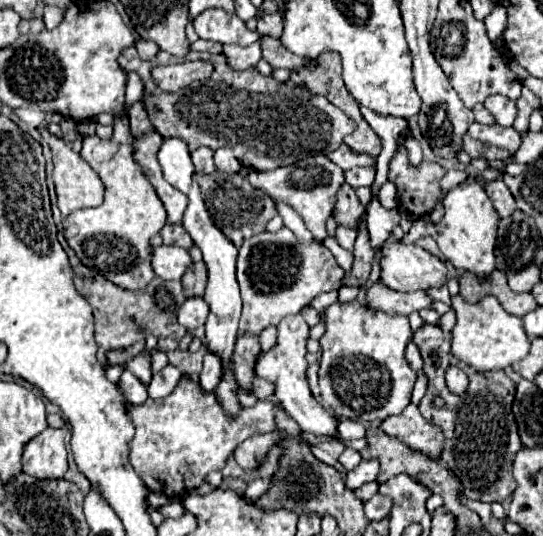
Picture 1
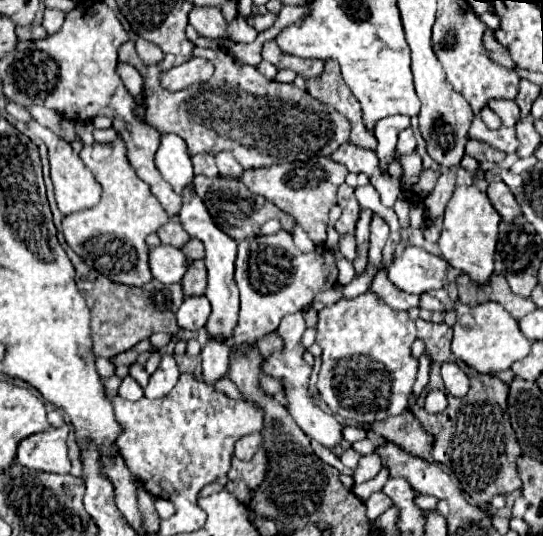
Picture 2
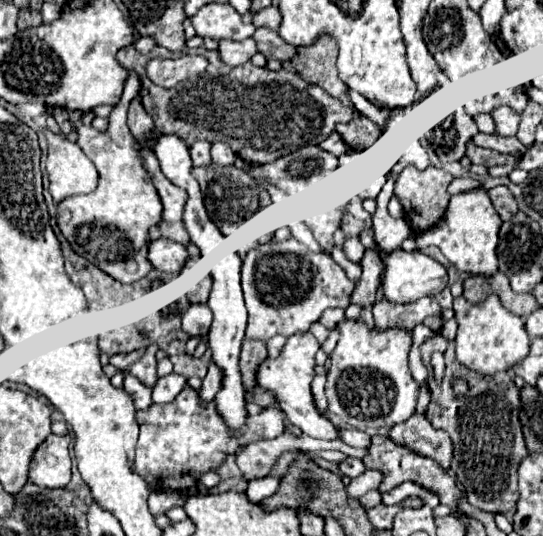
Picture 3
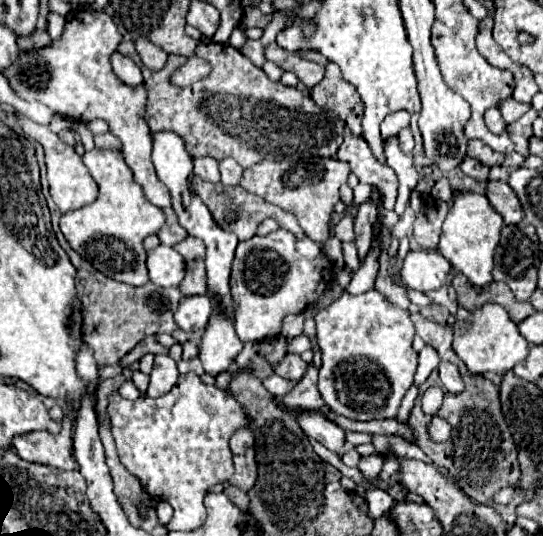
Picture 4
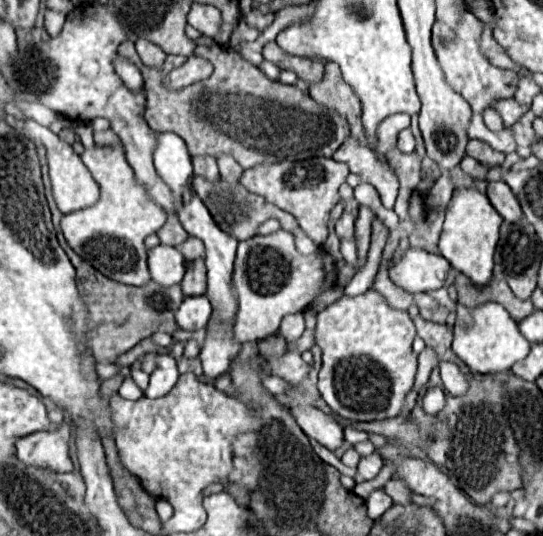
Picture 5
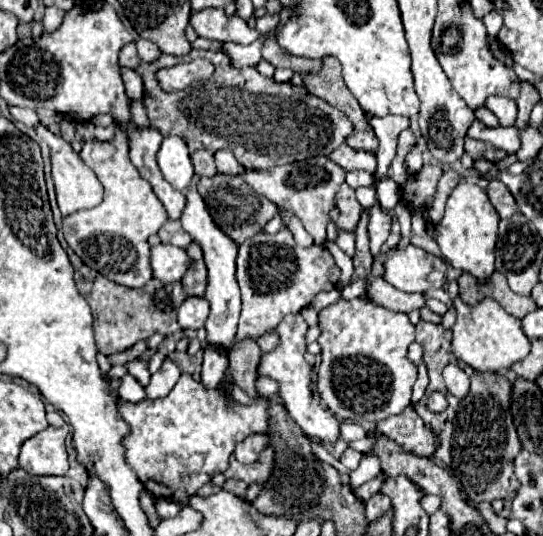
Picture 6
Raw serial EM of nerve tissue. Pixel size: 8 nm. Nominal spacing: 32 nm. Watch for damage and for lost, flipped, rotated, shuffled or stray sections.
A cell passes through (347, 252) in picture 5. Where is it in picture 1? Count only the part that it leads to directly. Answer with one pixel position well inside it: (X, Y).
(346, 237)

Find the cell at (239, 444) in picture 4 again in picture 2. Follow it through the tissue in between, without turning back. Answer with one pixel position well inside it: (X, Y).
(245, 450)

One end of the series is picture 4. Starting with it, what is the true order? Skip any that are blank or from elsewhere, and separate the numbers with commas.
4, 5, 2, 6, 1, 3

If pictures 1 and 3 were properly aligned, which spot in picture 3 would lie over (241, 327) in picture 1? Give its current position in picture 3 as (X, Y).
(247, 337)

